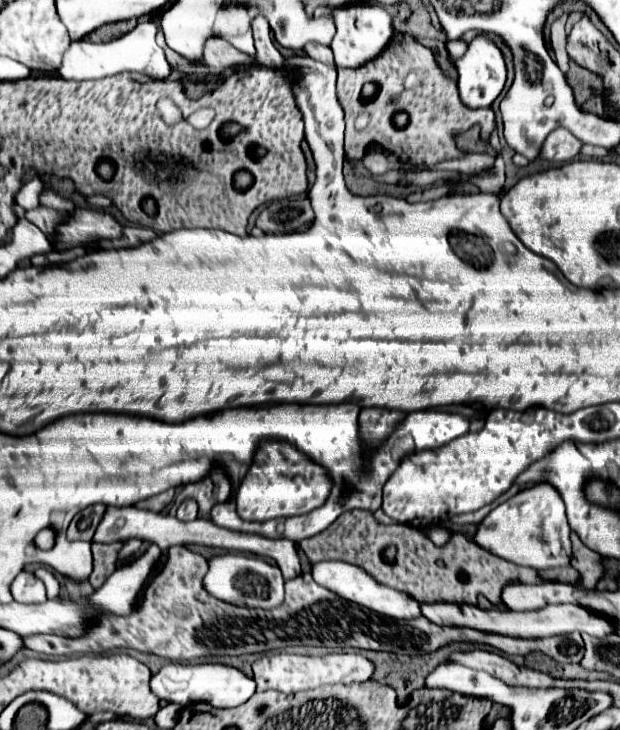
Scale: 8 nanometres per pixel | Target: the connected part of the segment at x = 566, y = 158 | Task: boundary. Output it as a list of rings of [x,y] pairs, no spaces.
[[[556,128],[548,134],[540,158],[554,162],[570,162],[580,154],[580,150],[582,142],[576,136],[572,136],[566,128]]]

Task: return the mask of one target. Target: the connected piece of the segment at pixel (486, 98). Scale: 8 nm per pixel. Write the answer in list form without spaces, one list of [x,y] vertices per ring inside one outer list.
[[[476,36],[470,44],[468,50],[462,58],[458,58],[456,62],[456,70],[458,70],[458,88],[460,88],[460,98],[466,106],[472,108],[480,108],[480,106],[490,106],[502,92],[504,84],[506,84],[506,62],[504,62],[504,54],[502,50],[496,46],[496,42],[488,36]]]

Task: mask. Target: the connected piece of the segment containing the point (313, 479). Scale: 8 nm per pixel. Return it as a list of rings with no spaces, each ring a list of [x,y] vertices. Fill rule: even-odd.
[[[266,438],[258,444],[254,460],[240,482],[236,504],[238,504],[238,514],[244,520],[266,522],[272,518],[308,514],[320,508],[332,490],[332,476],[324,466],[310,460],[294,444],[278,438],[274,440],[276,442],[270,442],[270,438]]]

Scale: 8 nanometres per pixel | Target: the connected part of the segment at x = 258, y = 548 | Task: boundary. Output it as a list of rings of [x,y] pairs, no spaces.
[[[106,506],[106,514],[102,516],[102,522],[96,528],[96,534],[92,542],[104,542],[112,544],[118,540],[128,540],[128,538],[140,538],[140,540],[150,540],[160,546],[160,550],[168,550],[170,546],[176,544],[202,544],[202,546],[214,546],[214,548],[224,548],[224,550],[234,550],[234,552],[250,552],[258,556],[268,556],[274,558],[276,564],[282,570],[284,580],[290,580],[300,574],[300,558],[296,552],[294,542],[286,538],[264,538],[258,534],[246,534],[246,532],[234,532],[228,528],[220,528],[210,520],[196,518],[194,522],[180,522],[174,516],[162,514],[162,512],[152,512],[152,510],[142,510],[136,506]]]

